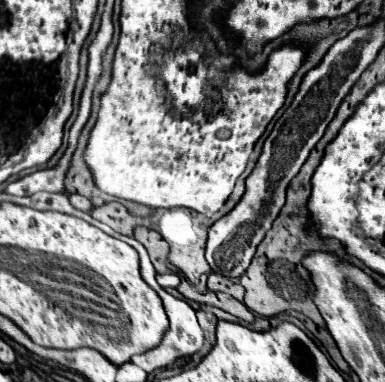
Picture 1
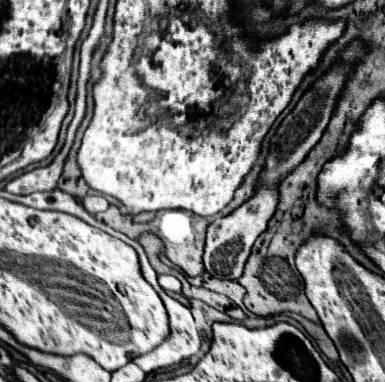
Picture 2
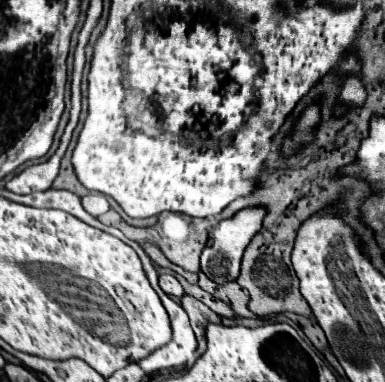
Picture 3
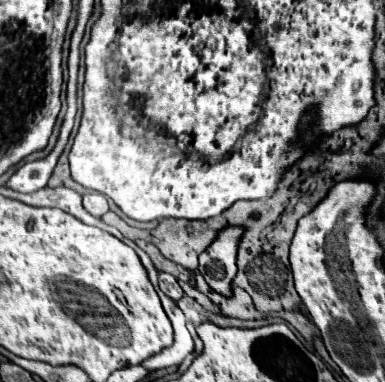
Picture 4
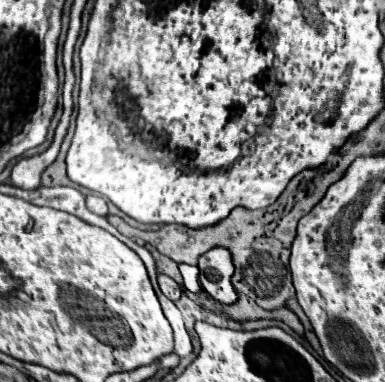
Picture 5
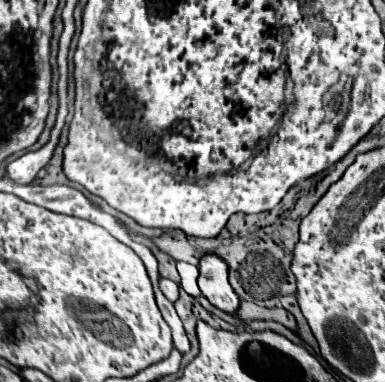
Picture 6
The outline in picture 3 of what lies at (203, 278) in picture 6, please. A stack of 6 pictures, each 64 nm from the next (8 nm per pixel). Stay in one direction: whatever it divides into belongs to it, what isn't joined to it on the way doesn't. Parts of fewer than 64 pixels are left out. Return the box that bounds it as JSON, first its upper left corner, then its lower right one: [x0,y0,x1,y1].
[200,208,266,284]

